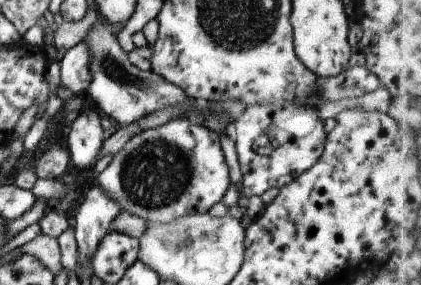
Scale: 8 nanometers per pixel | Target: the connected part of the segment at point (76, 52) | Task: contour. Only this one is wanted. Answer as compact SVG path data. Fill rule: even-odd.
M84 40L72 49L67 50L60 61L61 82L59 88L71 90L73 95L87 91L91 83L90 57L84 44Z

